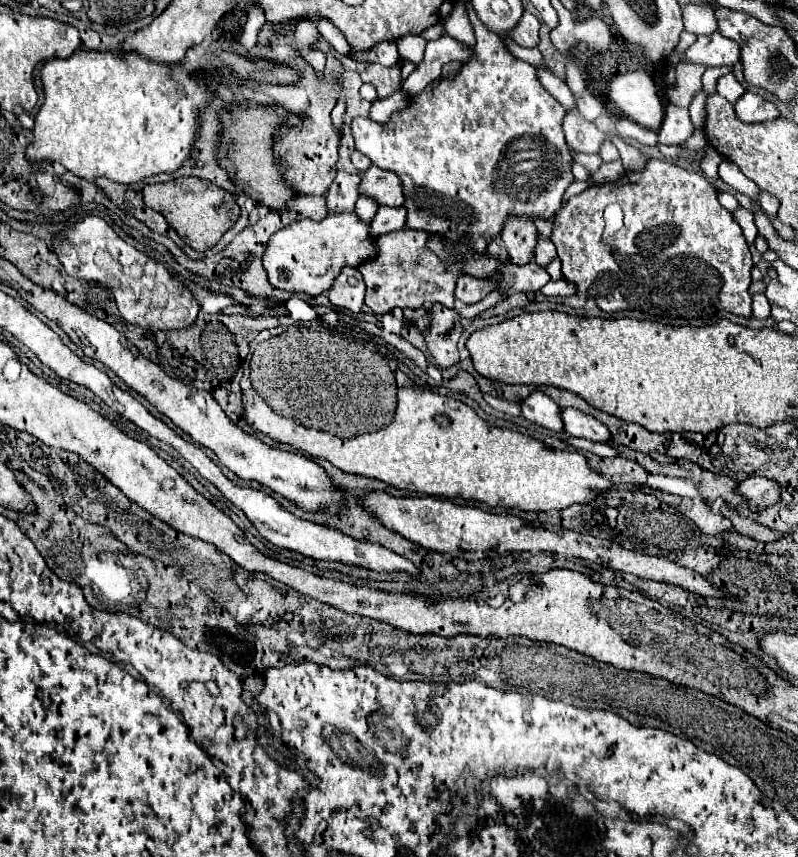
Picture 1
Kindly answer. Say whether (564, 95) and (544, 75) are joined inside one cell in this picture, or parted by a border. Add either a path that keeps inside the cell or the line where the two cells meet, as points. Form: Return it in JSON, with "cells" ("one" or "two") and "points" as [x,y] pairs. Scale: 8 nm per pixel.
{"cells":"one","points":[[553,87]]}

